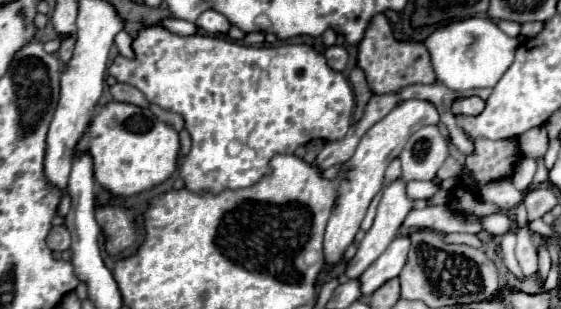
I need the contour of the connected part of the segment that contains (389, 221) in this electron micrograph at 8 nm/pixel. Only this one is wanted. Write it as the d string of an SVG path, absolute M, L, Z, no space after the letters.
M402 178L390 182L390 184L382 190L382 198L380 198L380 204L378 204L378 210L376 210L376 218L374 218L372 228L366 232L364 240L358 244L356 256L354 256L354 258L348 262L348 266L346 266L346 276L348 276L348 278L358 278L358 276L388 248L388 244L400 234L400 228L402 228L406 216L408 216L412 210L424 208L426 204L428 204L426 200L412 200L412 198L408 198L408 194L406 194L406 182L404 182Z

